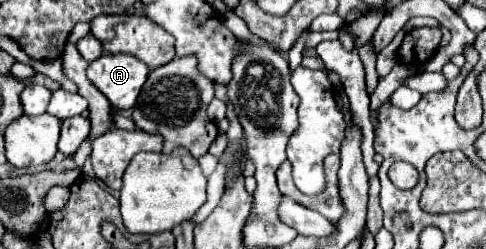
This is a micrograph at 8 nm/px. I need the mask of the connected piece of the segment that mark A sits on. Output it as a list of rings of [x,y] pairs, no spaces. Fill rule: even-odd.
[[[103,53],[87,67],[87,77],[117,109],[131,109],[149,75],[147,65],[133,55]]]

